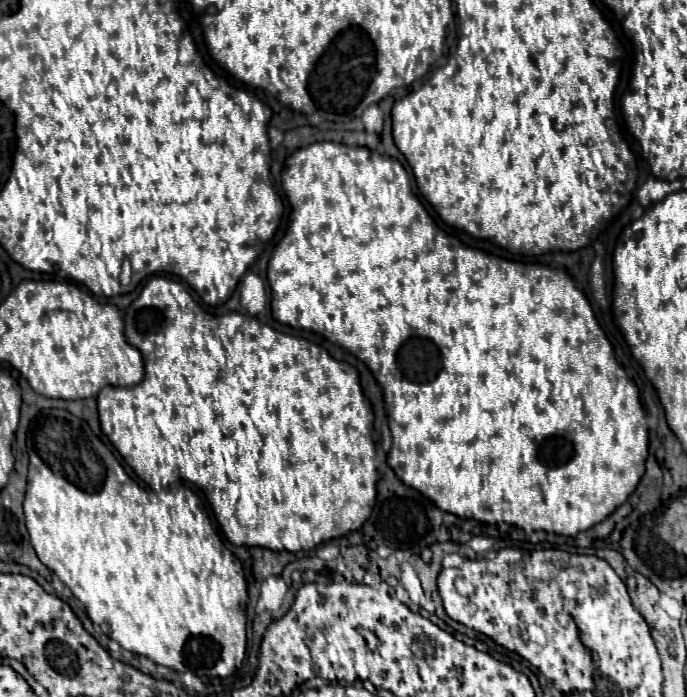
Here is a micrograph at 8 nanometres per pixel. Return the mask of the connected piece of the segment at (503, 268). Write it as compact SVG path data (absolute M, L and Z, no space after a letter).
M313 143L309 147L297 149L285 163L283 173L281 173L281 183L283 189L287 193L287 199L291 203L291 221L289 221L289 229L285 233L285 237L279 241L279 245L275 247L271 259L269 259L269 267L267 267L267 279L271 285L271 311L273 317L285 325L297 327L297 329L307 329L313 333L323 335L325 339L345 347L347 351L351 351L353 355L357 355L375 375L375 379L379 381L379 385L383 387L383 395L385 395L385 403L387 403L387 413L389 413L389 429L393 435L393 447L389 451L387 463L389 467L395 471L395 475L409 487L421 491L425 497L429 497L439 509L449 511L453 515L459 515L463 519L477 519L483 523L507 523L507 525L517 525L521 529L543 529L543 531L553 531L553 533L561 533L561 535L577 535L579 531L585 531L597 523L601 523L607 515L611 515L619 505L625 503L625 499L635 491L641 475L645 473L645 459L647 459L647 445L649 445L649 433L647 433L647 421L645 421L645 409L639 401L639 389L637 385L627 377L627 373L623 371L623 367L617 363L615 353L613 353L613 345L607 339L605 331L601 329L599 321L595 319L595 313L591 309L591 303L587 301L587 297L575 287L573 277L559 267L545 267L545 265L533 265L533 263L521 263L521 261L511 261L511 259L503 259L497 255L489 255L481 249L473 249L467 247L461 239L451 237L449 233L441 231L433 217L427 213L427 209L423 207L423 203L417 199L417 195L411 189L409 183L409 175L403 169L403 165L393 159L393 157L383 157L379 153L373 153L367 147L347 147L341 143Z

